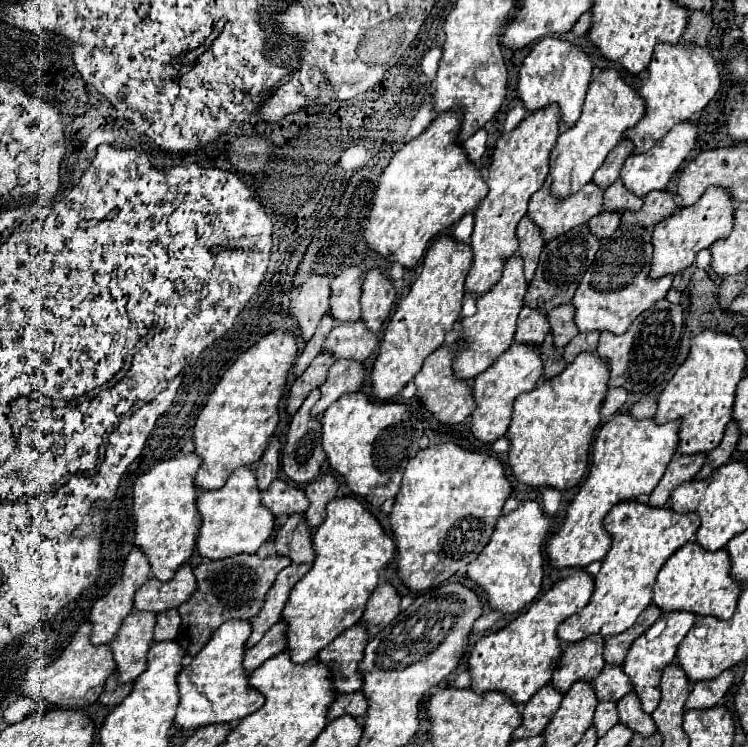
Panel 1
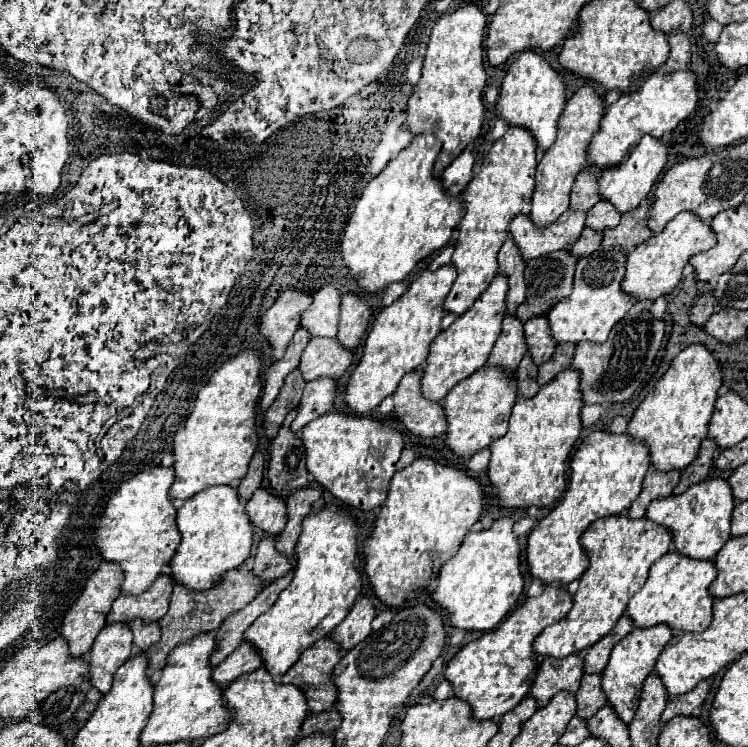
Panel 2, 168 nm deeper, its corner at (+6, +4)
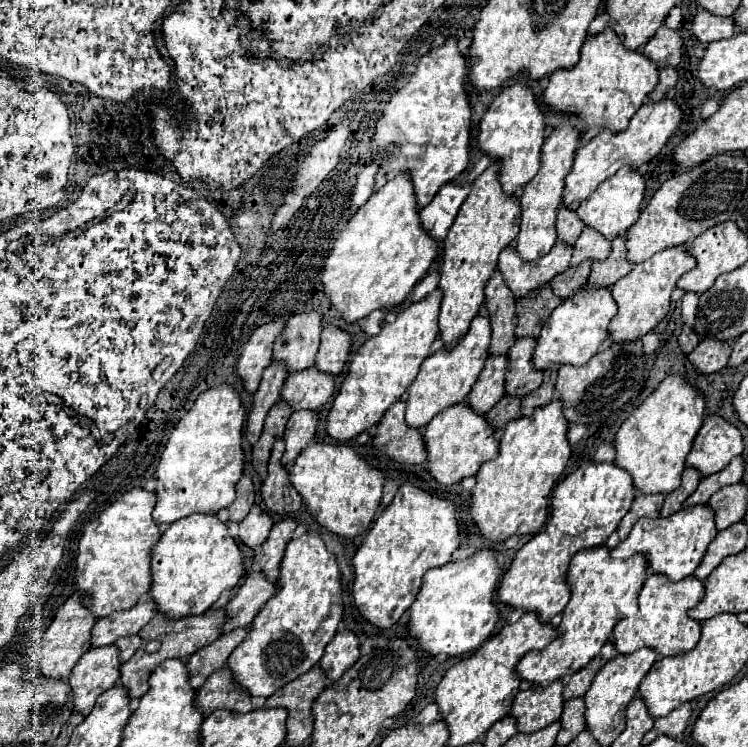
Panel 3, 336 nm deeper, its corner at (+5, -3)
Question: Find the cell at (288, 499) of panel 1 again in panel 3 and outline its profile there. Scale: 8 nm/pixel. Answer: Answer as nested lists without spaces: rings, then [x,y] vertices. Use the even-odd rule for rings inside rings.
[[[253,506],[247,518],[239,524],[239,540],[249,548],[257,548],[269,536],[271,526],[273,526],[271,516],[263,512],[259,506]]]

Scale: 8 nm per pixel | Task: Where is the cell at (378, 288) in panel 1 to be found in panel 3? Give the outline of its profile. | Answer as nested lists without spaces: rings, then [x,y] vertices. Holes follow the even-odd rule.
[[[333,324],[323,328],[321,346],[315,356],[315,368],[325,374],[339,374],[347,356],[349,356],[351,340],[349,334],[335,328]]]

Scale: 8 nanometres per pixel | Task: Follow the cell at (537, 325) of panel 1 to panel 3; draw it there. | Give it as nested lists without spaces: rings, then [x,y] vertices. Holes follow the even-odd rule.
[[[489,356],[487,358],[481,376],[473,384],[473,390],[469,392],[469,398],[465,400],[467,406],[475,414],[487,414],[503,398],[505,370],[507,370],[507,356]]]

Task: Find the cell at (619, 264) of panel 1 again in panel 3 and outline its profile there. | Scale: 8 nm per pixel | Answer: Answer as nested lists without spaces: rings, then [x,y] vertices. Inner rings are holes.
[[[585,286],[581,292],[565,300],[557,310],[553,310],[553,314],[547,318],[533,350],[533,366],[537,370],[547,370],[551,364],[583,366],[607,340],[607,326],[615,312],[617,306],[611,298],[611,290],[597,290],[597,294],[593,294],[593,290]]]

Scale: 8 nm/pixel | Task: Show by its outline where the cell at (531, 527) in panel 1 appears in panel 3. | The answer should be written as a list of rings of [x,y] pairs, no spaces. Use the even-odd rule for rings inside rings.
[[[479,550],[467,560],[429,570],[409,608],[409,636],[415,638],[417,650],[427,656],[447,654],[449,658],[475,652],[493,634],[499,620],[495,606],[499,578],[501,568],[493,550]]]

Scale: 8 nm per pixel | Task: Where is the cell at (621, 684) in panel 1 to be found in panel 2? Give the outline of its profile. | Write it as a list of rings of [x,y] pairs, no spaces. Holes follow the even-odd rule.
[[[586,673],[582,677],[580,689],[576,691],[576,701],[578,701],[576,715],[586,719],[590,719],[600,707],[608,703],[608,697],[602,691],[602,679],[598,673]]]

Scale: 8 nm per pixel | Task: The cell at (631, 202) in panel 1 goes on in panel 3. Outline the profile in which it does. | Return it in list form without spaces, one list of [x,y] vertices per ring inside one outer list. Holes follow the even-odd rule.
[[[583,228],[577,244],[573,246],[573,256],[571,256],[569,266],[579,266],[583,260],[601,262],[609,256],[609,252],[611,252],[611,242],[609,240],[601,238],[601,234],[593,234],[593,230]]]

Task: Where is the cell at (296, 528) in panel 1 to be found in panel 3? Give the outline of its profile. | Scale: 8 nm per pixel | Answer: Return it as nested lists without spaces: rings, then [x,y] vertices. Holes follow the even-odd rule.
[[[253,570],[251,574],[247,574],[243,586],[237,590],[237,594],[229,600],[229,604],[225,606],[225,624],[221,626],[223,634],[235,630],[235,628],[245,628],[253,622],[257,610],[273,596],[273,592],[277,592],[275,582],[267,582],[267,578],[263,578],[263,574],[257,574],[257,570]]]

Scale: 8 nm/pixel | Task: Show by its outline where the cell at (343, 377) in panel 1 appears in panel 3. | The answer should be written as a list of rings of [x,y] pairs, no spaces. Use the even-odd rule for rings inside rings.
[[[299,410],[297,414],[291,414],[285,430],[285,454],[281,458],[283,466],[289,466],[301,450],[313,440],[317,428],[317,416],[311,410]]]

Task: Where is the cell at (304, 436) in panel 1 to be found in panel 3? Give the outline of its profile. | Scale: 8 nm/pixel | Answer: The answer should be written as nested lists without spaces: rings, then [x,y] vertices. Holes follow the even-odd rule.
[[[277,440],[273,444],[271,458],[269,458],[269,476],[267,476],[267,482],[261,486],[261,498],[265,502],[267,512],[289,516],[289,514],[295,514],[303,506],[303,502],[297,490],[291,490],[289,486],[287,468],[281,466],[283,448],[285,448],[283,440]]]

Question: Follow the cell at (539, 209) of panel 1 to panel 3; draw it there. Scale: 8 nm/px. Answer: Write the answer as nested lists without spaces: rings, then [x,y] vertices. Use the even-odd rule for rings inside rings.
[[[557,242],[553,250],[537,262],[521,262],[521,258],[517,258],[517,250],[509,246],[501,252],[497,270],[503,274],[503,282],[513,292],[515,300],[519,300],[537,292],[543,284],[565,272],[565,268],[569,268],[569,254],[571,246],[561,246]]]

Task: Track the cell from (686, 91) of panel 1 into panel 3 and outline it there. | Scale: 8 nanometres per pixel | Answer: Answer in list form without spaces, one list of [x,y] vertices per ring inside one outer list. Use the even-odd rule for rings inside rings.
[[[661,100],[657,104],[649,102],[643,104],[641,110],[635,112],[635,116],[631,118],[627,130],[619,132],[619,134],[611,134],[609,130],[601,130],[587,146],[581,146],[575,154],[575,162],[565,178],[565,190],[563,190],[563,198],[561,198],[561,206],[569,208],[569,210],[577,210],[577,206],[607,178],[611,178],[619,168],[623,166],[633,166],[633,170],[637,170],[641,164],[649,162],[651,158],[655,158],[661,148],[667,144],[667,140],[675,134],[675,130],[681,124],[681,110],[673,100]]]

